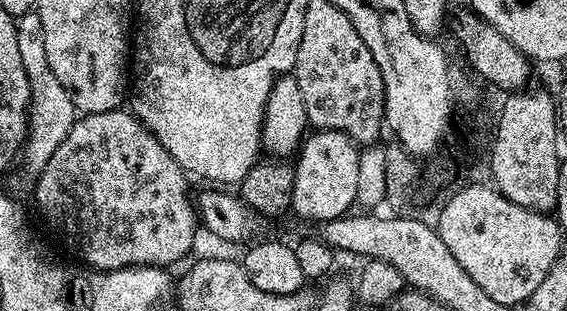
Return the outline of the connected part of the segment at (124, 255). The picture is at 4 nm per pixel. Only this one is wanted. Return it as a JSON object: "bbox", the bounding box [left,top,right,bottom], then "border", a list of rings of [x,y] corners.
{"bbox":[35,109,199,271],"border":[[[115,109],[113,111],[90,112],[82,115],[73,126],[73,130],[65,138],[65,142],[61,142],[57,146],[57,150],[49,158],[46,163],[45,170],[36,177],[35,198],[41,212],[48,224],[59,234],[61,234],[75,250],[77,257],[86,267],[94,271],[124,271],[134,268],[165,268],[167,264],[171,264],[181,259],[193,246],[197,230],[199,231],[198,211],[194,199],[190,198],[189,182],[187,173],[176,161],[175,158],[155,135],[145,127],[134,113],[126,109]]]}

